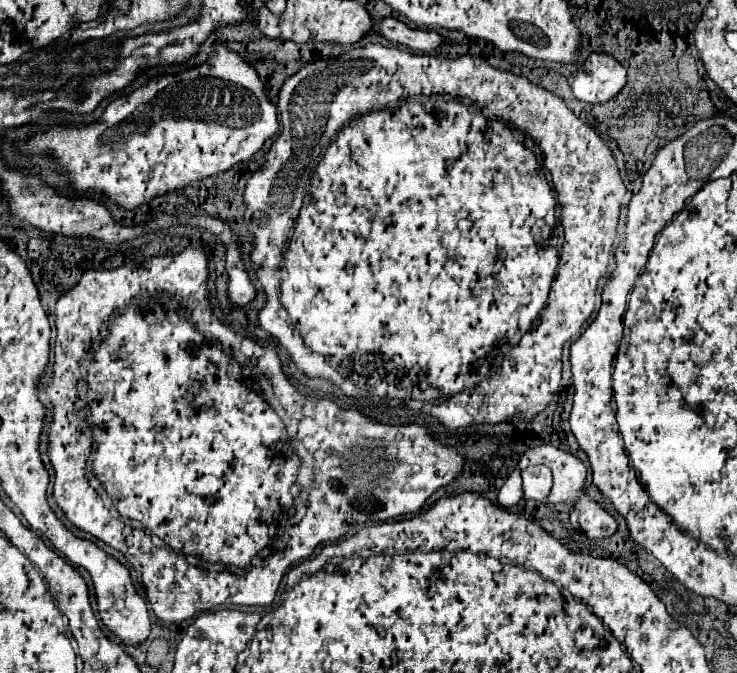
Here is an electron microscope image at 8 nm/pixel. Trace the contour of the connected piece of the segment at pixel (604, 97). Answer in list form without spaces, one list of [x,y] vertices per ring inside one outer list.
[[[596,52],[590,54],[590,58],[584,64],[584,70],[580,70],[572,82],[574,96],[578,100],[590,102],[590,104],[600,104],[600,102],[608,102],[608,100],[616,98],[624,86],[626,86],[626,68],[612,56],[596,54]]]

